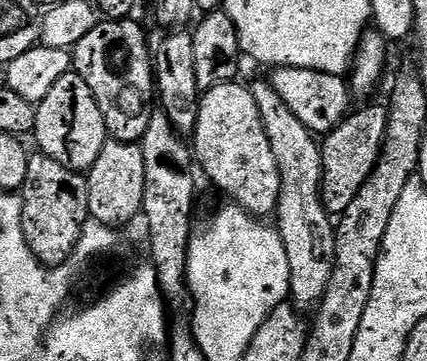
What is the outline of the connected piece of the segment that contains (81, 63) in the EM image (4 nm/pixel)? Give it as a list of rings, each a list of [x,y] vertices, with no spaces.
[[[128,17],[126,19],[107,19],[106,21],[96,22],[95,27],[89,33],[85,33],[85,37],[81,37],[81,41],[77,41],[77,45],[73,48],[73,71],[81,77],[81,81],[85,81],[85,85],[89,85],[95,92],[95,100],[97,101],[97,109],[101,109],[101,117],[105,117],[105,125],[107,126],[107,134],[110,136],[114,142],[117,143],[139,143],[145,137],[145,129],[149,129],[149,121],[151,120],[151,115],[157,109],[157,92],[155,89],[155,68],[153,66],[153,55],[149,50],[149,43],[147,47],[147,37],[143,33],[143,27],[139,23],[134,23],[134,18]]]

